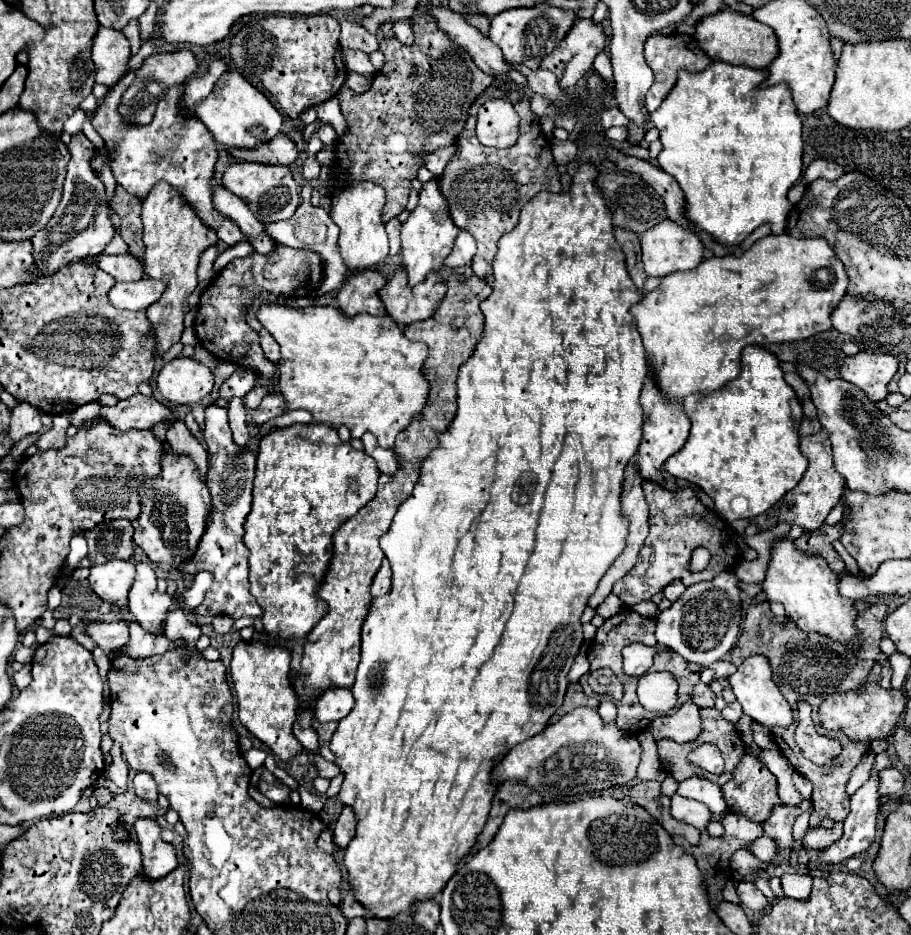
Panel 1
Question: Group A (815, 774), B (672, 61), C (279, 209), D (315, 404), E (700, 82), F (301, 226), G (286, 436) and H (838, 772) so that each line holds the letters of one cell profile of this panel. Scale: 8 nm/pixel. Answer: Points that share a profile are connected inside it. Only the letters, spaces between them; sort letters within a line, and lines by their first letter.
A H
B
C
D
E
F
G

